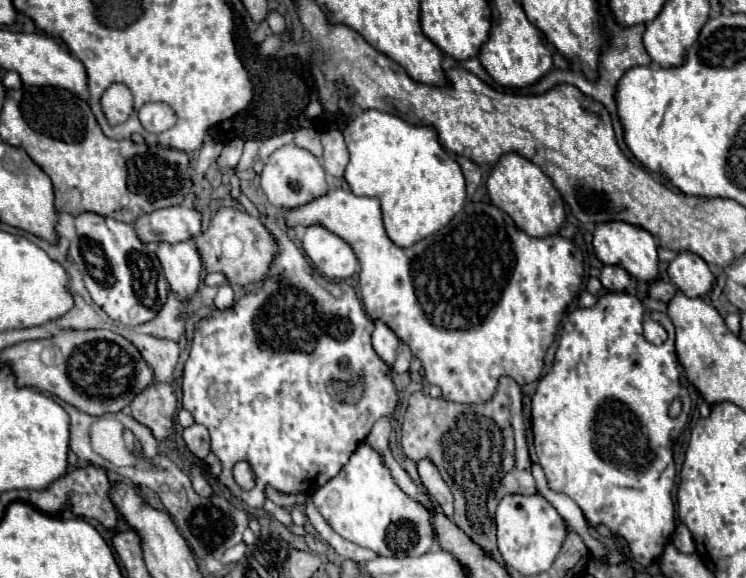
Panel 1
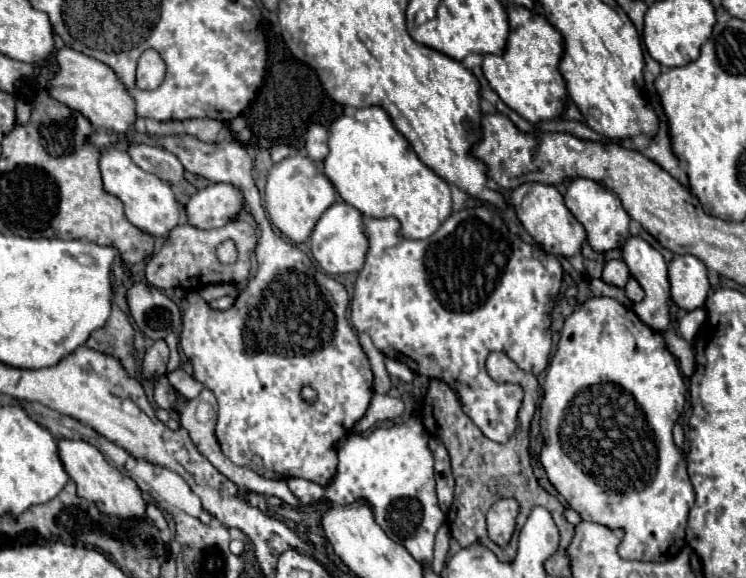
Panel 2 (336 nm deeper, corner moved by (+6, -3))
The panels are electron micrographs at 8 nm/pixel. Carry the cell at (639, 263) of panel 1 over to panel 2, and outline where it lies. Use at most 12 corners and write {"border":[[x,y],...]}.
{"border":[[586,178],[568,182],[564,202],[596,252],[628,238],[618,196]]}

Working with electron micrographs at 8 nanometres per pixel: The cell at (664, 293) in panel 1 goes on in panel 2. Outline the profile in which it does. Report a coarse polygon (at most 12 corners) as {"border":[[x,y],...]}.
{"border":[[634,278],[628,280],[624,292],[632,302],[644,298],[644,290]]}

